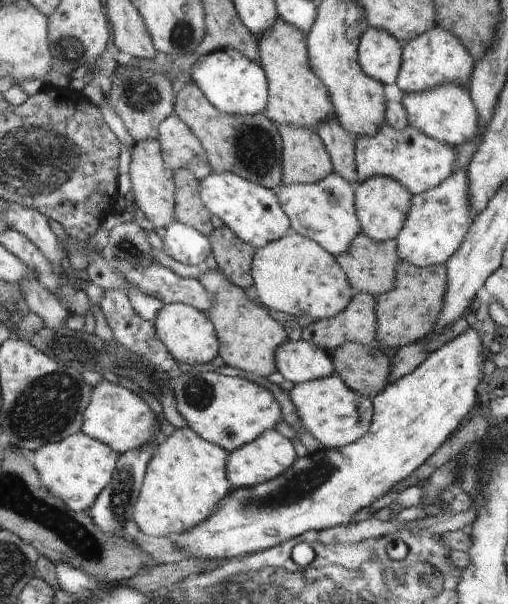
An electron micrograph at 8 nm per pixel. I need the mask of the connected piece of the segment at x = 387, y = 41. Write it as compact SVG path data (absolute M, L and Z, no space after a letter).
M368 27L358 45L358 60L363 73L382 85L396 83L401 69L402 46L385 29Z

